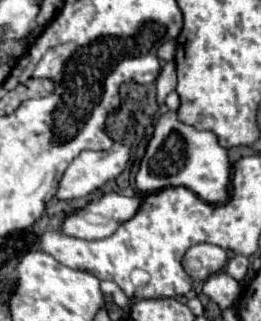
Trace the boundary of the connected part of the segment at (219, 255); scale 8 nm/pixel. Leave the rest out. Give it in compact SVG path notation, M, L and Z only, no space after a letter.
M200 243L188 249L184 255L184 267L192 279L204 281L214 273L220 273L228 261L228 253L222 247Z

